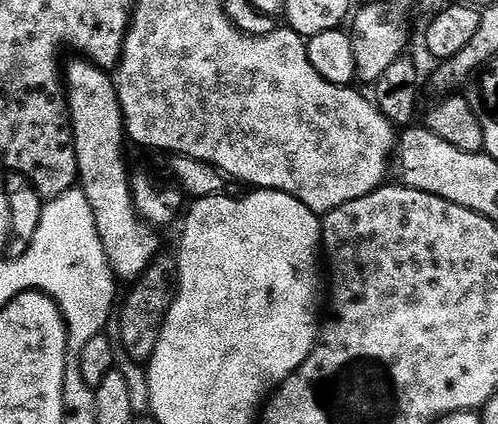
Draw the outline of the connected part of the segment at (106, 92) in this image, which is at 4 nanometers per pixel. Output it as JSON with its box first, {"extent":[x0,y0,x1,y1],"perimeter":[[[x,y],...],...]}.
{"extent":[63,60,158,280],"perimeter":[[[73,60],[64,67],[63,85],[69,104],[69,121],[77,153],[80,189],[85,191],[95,212],[95,228],[103,240],[109,266],[118,279],[136,280],[158,257],[158,231],[137,215],[133,206],[131,174],[121,161],[125,158],[127,135],[125,117],[117,99],[117,84],[110,71],[88,60]]]}

